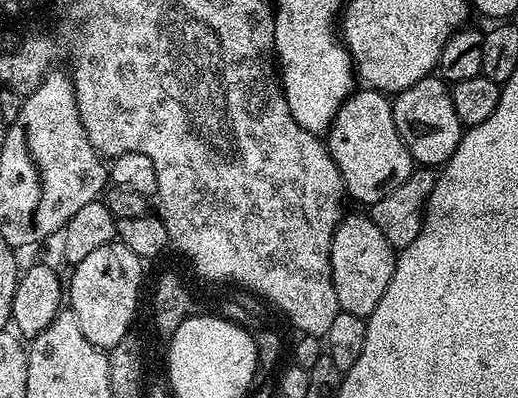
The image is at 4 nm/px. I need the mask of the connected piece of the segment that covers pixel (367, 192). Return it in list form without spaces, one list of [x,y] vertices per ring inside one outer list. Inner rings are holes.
[[[356,89],[341,104],[325,135],[327,151],[341,172],[344,191],[364,204],[389,196],[397,184],[405,184],[413,169],[409,148],[401,140],[397,124],[393,124],[391,103],[392,99],[382,90]]]

